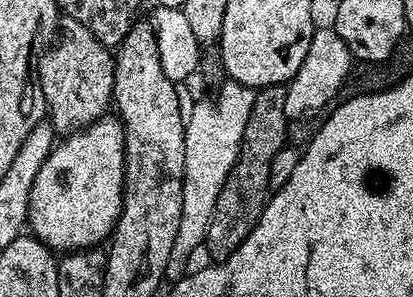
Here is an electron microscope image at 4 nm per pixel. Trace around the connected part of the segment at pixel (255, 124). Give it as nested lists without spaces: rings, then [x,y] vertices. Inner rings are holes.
[[[285,86],[261,88],[252,101],[252,113],[248,113],[248,125],[244,129],[242,144],[238,150],[238,160],[232,165],[224,185],[220,189],[220,197],[216,197],[216,209],[212,209],[212,217],[208,221],[208,229],[204,240],[204,251],[214,261],[228,258],[252,233],[256,221],[260,221],[266,201],[271,194],[270,166],[272,157],[280,153],[284,145],[282,138],[288,135],[288,120],[284,111]]]

